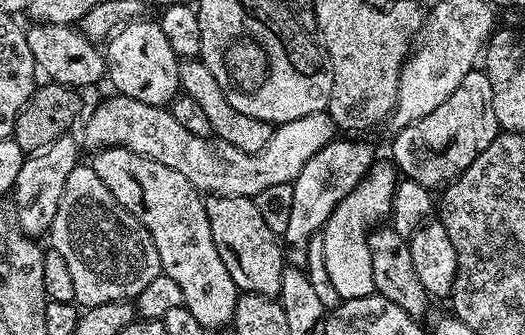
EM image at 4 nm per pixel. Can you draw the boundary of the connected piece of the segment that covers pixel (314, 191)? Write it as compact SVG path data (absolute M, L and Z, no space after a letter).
M335 138L305 163L293 183L292 209L282 242L284 256L291 267L305 267L310 237L325 227L332 210L363 180L376 162L373 148L356 138Z

